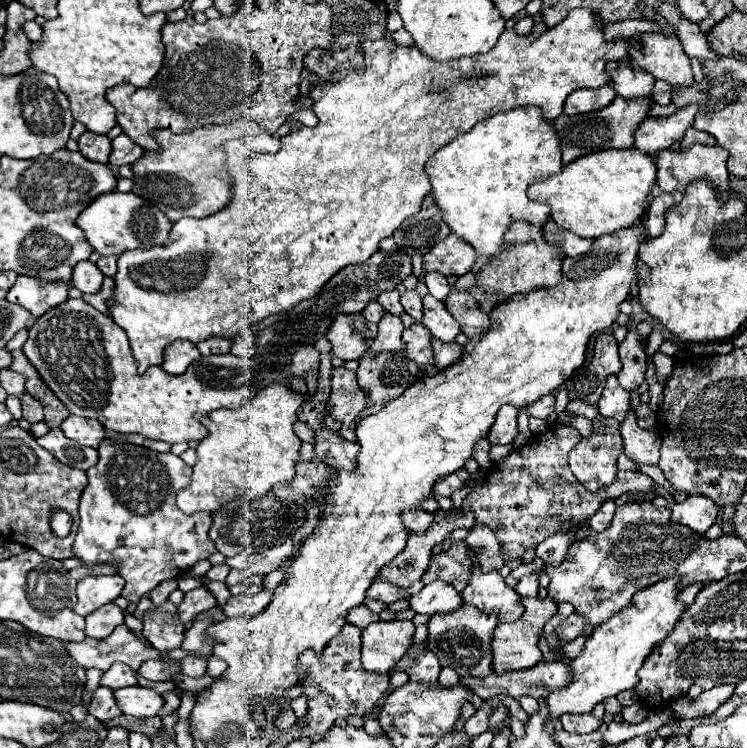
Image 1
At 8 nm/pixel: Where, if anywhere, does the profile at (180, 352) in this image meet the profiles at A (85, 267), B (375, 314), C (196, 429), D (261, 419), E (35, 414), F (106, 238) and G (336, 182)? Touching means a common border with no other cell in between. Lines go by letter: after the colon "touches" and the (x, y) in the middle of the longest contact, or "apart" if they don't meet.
A: apart
B: apart
C: touches (178, 374)
D: apart
E: apart
F: apart
G: touches (171, 342)

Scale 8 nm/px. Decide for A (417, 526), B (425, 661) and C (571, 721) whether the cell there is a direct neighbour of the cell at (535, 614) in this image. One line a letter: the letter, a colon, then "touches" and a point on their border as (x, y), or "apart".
A: apart
B: apart
C: apart

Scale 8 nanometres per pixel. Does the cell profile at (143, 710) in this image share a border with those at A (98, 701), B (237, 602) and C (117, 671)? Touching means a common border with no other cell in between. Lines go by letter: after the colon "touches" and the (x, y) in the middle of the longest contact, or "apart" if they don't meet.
A: touches (117, 702)
B: apart
C: touches (125, 686)

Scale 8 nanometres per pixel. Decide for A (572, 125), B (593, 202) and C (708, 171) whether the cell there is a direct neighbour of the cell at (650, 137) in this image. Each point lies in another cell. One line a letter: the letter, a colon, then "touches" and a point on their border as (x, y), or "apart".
A: touches (636, 129)
B: touches (644, 152)
C: touches (661, 150)

